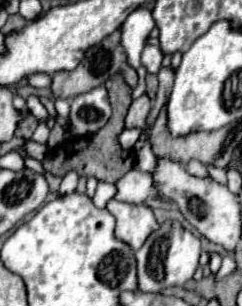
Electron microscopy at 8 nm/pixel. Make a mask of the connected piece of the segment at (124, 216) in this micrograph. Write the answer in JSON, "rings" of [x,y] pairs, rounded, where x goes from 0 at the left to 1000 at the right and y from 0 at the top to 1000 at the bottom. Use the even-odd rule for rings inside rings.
{"rings":[[[463,650],[438,683],[479,709],[479,775],[529,794],[554,820],[579,814],[620,775],[620,761],[661,742],[636,709],[636,690],[595,663],[562,670]]]}

